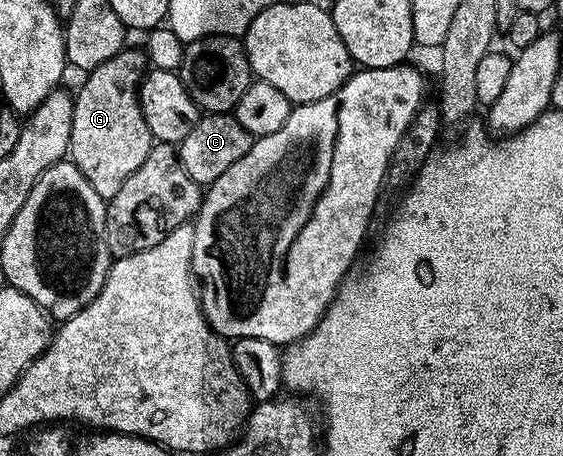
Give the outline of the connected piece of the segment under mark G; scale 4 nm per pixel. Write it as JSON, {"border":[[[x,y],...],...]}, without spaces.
{"border":[[[122,49],[112,60],[104,60],[96,69],[85,75],[86,83],[79,88],[78,94],[73,95],[74,115],[72,116],[72,136],[68,151],[69,161],[74,163],[80,172],[84,172],[84,180],[96,188],[96,196],[109,199],[120,192],[124,180],[144,164],[152,145],[150,129],[144,120],[144,112],[140,108],[138,87],[142,85],[143,78],[148,73],[147,56],[141,49]]]}

